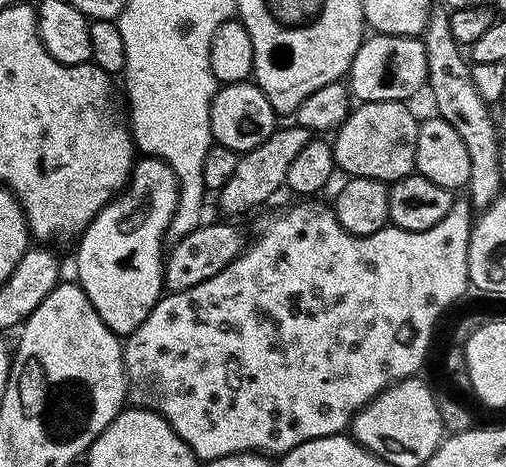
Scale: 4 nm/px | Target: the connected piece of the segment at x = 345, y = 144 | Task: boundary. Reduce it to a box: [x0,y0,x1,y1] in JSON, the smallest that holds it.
[331,101,420,183]

